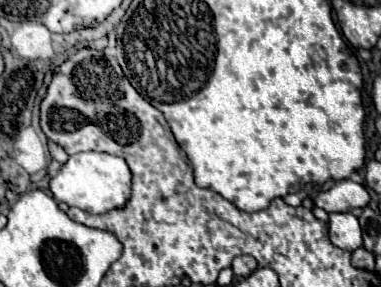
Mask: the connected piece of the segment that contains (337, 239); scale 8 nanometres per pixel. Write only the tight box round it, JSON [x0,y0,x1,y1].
[329,213,361,251]

